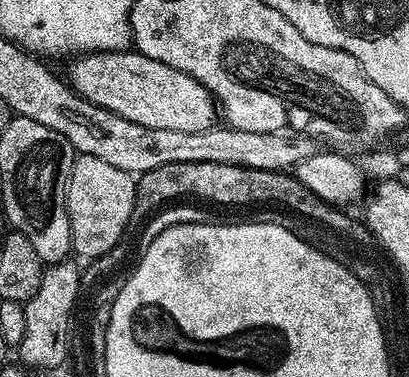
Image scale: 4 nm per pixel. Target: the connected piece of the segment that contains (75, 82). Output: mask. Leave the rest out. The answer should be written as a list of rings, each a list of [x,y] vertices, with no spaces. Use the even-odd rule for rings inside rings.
[[[87,51],[71,65],[71,77],[69,84],[80,97],[85,98],[102,109],[113,111],[133,123],[141,123],[141,127],[157,127],[169,131],[191,131],[191,113],[207,113],[213,106],[212,94],[208,93],[195,77],[172,65],[161,63],[157,59],[149,59],[138,51]]]

